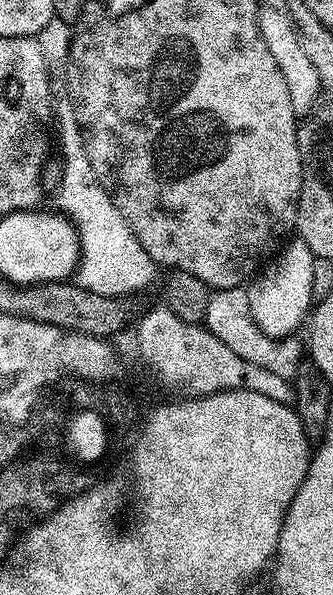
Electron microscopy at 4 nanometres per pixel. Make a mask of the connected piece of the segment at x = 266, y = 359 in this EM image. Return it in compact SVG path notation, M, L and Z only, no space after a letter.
M241 285L211 291L208 306L205 307L204 324L236 354L264 366L272 374L293 379L296 370L303 363L306 354L303 339L301 342L297 335L279 338L265 336L251 317L249 291Z

